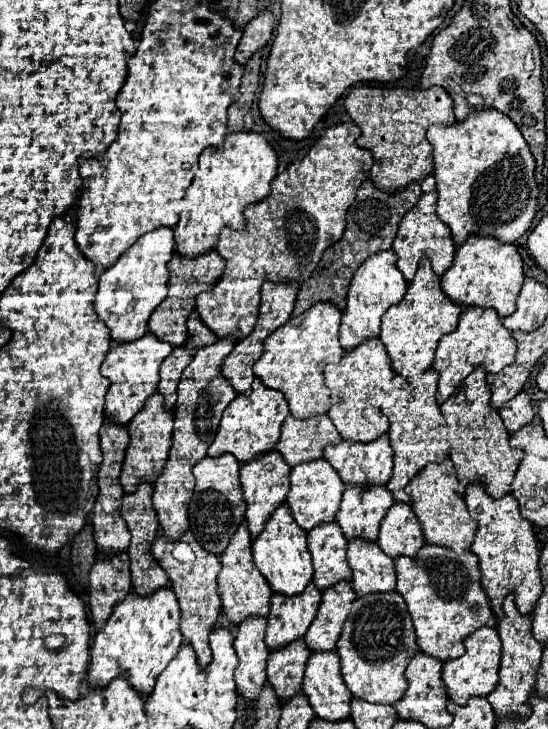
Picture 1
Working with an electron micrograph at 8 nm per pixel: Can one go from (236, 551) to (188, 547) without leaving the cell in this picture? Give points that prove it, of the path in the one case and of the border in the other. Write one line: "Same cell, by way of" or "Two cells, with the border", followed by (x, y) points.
Two cells, with the border (219, 556), (222, 568), (219, 572), (219, 575), (217, 576), (217, 580), (219, 585), (219, 596), (221, 597), (222, 602), (222, 610)

